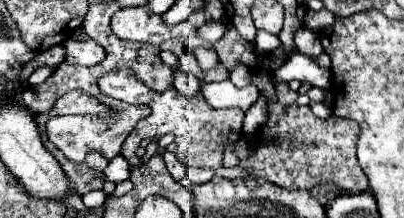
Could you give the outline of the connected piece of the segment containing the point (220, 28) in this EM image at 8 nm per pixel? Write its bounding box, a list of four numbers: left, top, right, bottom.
[197,20,228,44]

